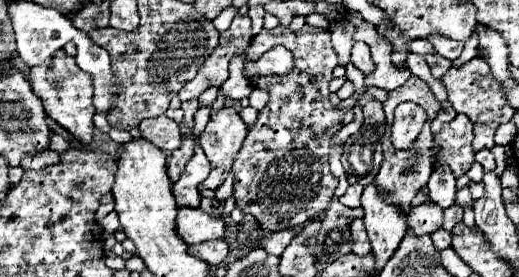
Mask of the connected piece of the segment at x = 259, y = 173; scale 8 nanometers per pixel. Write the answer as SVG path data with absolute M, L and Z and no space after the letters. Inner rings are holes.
M283 27L271 31L263 29L253 37L247 51L249 59L257 59L272 47L287 47L295 57L295 67L285 77L259 77L251 81L253 87L269 91L269 103L259 111L257 123L249 127L241 151L235 157L235 199L243 213L251 213L261 229L281 231L299 227L317 219L329 205L337 179L329 171L329 143L331 137L347 123L353 121L353 111L345 113L333 107L327 99L331 71L339 63L331 45L327 29L303 27L293 33ZM277 99L277 101L275 101Z

